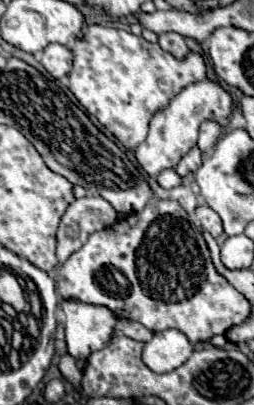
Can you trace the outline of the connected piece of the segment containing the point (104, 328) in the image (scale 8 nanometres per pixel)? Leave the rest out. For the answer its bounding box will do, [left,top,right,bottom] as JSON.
[63,300,115,360]

